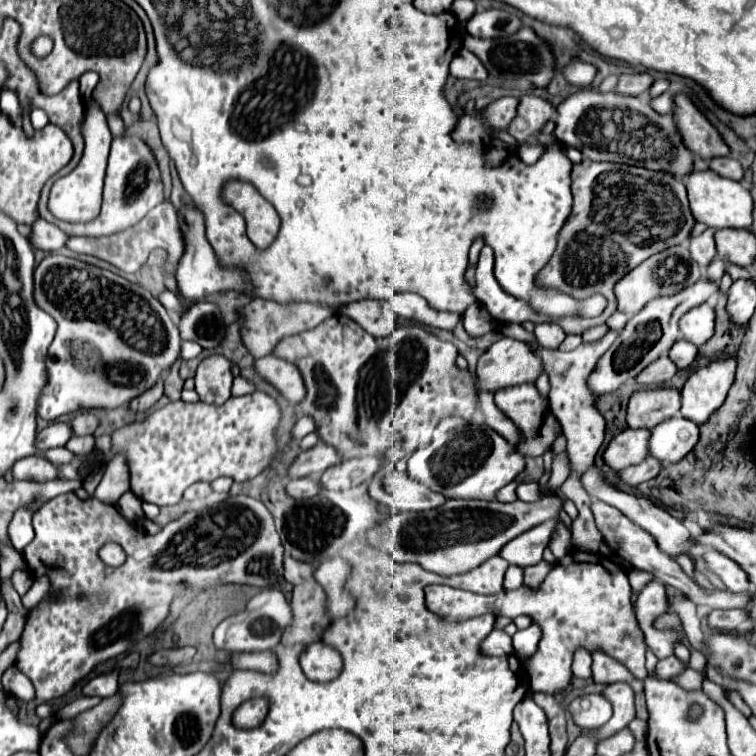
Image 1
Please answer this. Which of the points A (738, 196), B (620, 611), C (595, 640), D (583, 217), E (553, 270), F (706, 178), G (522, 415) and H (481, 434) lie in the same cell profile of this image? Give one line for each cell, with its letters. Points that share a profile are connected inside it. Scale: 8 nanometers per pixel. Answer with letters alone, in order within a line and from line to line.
A F
B C
D E
G
H

